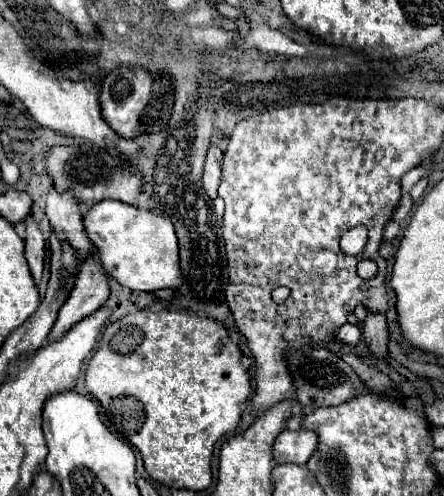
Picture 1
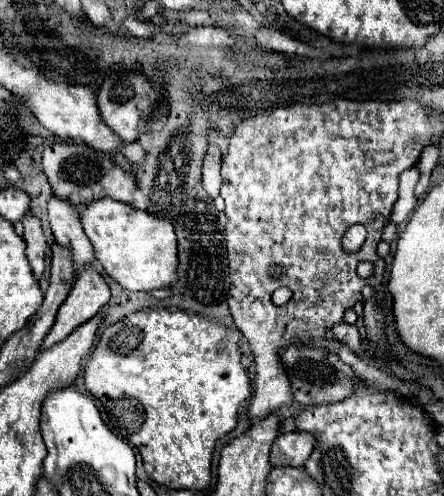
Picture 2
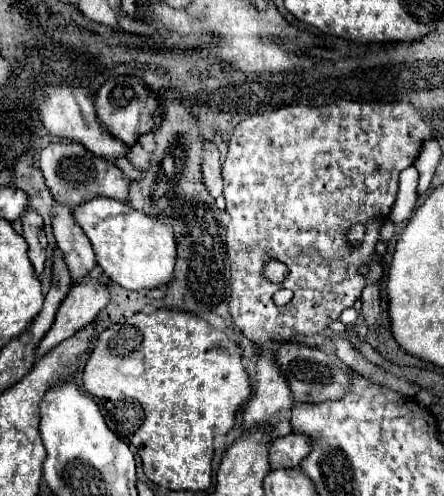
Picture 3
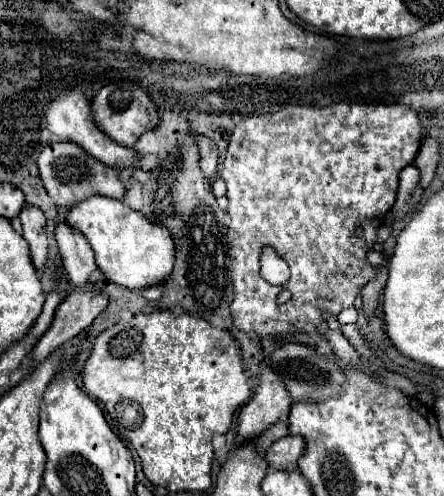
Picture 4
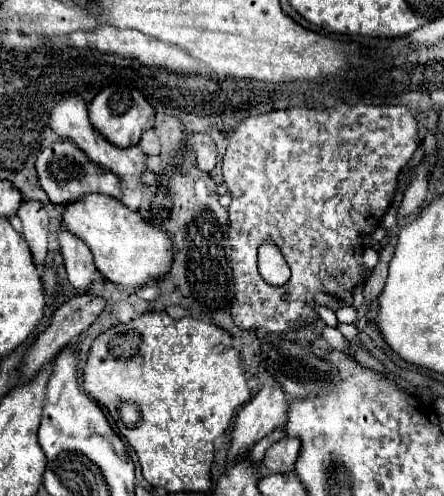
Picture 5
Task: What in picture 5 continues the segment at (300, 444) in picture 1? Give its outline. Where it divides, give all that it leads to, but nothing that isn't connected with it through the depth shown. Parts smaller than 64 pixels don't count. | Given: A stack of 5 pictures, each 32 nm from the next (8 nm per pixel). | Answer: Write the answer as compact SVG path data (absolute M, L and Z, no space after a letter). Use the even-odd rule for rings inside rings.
M284 436L280 442L272 444L266 450L266 456L262 462L270 472L292 472L298 452L300 452L300 440Z

